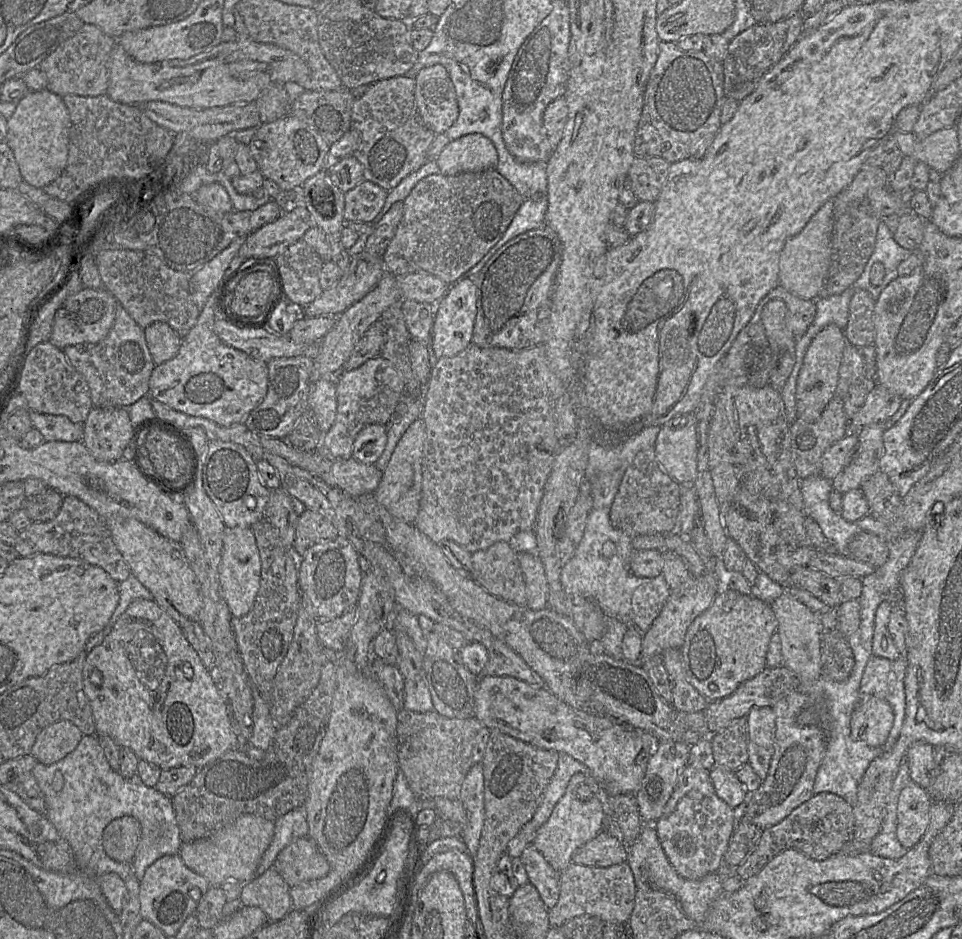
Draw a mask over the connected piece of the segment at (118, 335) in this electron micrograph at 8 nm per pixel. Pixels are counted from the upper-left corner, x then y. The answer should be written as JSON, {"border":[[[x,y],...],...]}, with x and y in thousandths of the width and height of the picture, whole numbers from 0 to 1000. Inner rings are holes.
{"border":[[[125,323],[117,347],[108,361],[99,366],[70,368],[65,375],[90,406],[97,433],[131,433],[155,419],[155,404],[162,389],[154,372],[150,350]]]}

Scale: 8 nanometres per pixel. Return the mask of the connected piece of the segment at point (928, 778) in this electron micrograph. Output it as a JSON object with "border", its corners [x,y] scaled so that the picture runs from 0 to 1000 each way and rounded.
{"border":[[[960,790],[949,792],[943,800],[942,812],[945,816],[946,832],[965,840],[974,825],[971,796]]]}

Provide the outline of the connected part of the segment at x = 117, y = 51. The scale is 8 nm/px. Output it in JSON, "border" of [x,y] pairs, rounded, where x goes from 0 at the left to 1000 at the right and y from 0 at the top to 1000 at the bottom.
{"border":[[[246,4],[243,10],[243,17],[244,17],[244,24],[242,27],[242,31],[246,35],[246,42],[244,44],[240,45],[234,45],[231,44],[226,49],[221,50],[217,54],[208,56],[206,59],[203,59],[196,63],[188,64],[188,63],[180,63],[180,64],[170,64],[162,67],[147,67],[141,64],[139,64],[137,61],[135,61],[129,53],[127,49],[124,47],[120,47],[113,63],[113,88],[112,94],[110,97],[110,101],[119,109],[125,110],[125,111],[131,111],[131,112],[147,112],[152,109],[156,108],[167,108],[173,109],[179,112],[184,112],[187,114],[194,114],[194,115],[202,115],[202,116],[217,116],[217,115],[223,115],[223,114],[231,114],[231,113],[237,113],[237,112],[243,112],[243,111],[258,111],[261,109],[264,109],[268,102],[281,91],[283,89],[293,89],[295,91],[297,87],[308,87],[308,88],[314,88],[316,87],[321,78],[321,71],[318,68],[318,66],[313,63],[310,59],[305,56],[304,54],[293,51],[288,48],[284,47],[278,47],[278,46],[270,46],[265,43],[263,43],[257,30],[255,29],[254,22],[252,17],[246,11]]]}

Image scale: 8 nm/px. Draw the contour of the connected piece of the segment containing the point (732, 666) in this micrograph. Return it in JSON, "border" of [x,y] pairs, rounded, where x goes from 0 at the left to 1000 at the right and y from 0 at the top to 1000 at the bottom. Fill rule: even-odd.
{"border":[[[752,625],[739,645],[725,656],[712,676],[707,690],[709,707],[715,726],[737,748],[761,739],[773,725],[785,721],[796,711],[796,699],[802,676],[808,670],[808,659],[800,642],[783,634]]]}

